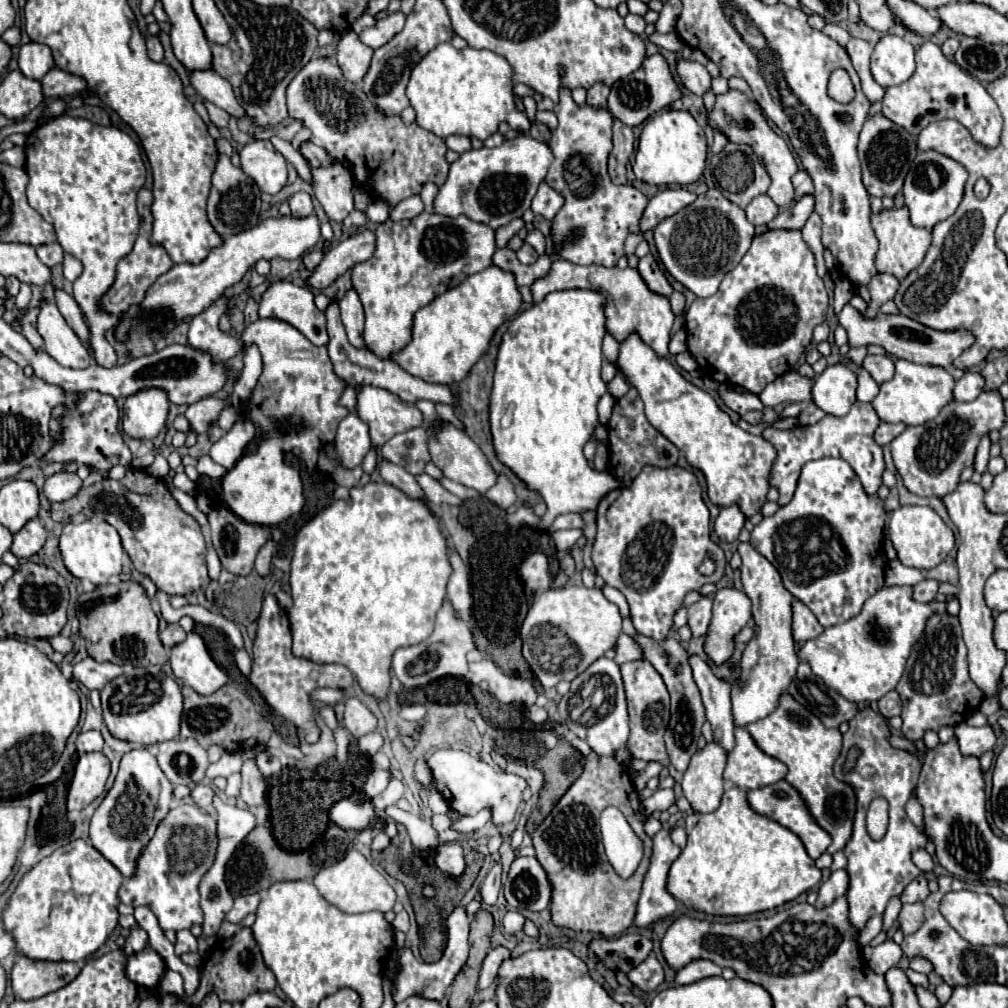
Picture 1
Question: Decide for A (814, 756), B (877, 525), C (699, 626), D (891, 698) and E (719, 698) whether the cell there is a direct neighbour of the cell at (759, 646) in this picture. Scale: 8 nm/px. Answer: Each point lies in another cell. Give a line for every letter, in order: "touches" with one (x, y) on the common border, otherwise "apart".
A: touches (770, 713)
B: touches (773, 567)
C: apart
D: apart
E: touches (731, 707)

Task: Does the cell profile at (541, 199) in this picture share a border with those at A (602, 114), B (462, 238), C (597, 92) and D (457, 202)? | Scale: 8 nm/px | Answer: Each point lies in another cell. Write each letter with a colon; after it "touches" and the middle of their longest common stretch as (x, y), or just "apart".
A: touches (557, 193)
B: apart
C: apart
D: touches (535, 193)

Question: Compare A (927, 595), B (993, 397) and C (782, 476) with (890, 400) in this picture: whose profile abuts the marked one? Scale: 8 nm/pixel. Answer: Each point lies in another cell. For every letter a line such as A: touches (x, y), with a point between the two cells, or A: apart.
A: apart
B: touches (933, 418)
C: touches (875, 411)

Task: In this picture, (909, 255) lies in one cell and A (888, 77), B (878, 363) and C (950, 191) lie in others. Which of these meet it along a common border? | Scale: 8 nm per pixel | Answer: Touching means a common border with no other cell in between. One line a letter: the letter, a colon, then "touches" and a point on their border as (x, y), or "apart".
A: apart
B: apart
C: touches (911, 220)

